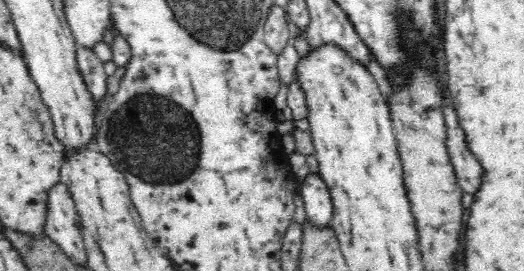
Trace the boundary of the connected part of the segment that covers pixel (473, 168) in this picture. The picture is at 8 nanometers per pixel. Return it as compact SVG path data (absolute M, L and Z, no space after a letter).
M446 107L444 109L444 127L446 128L445 146L454 170L456 181L463 191L473 193L480 184L480 163L473 157L472 152L464 141L464 132L456 121L456 114Z

